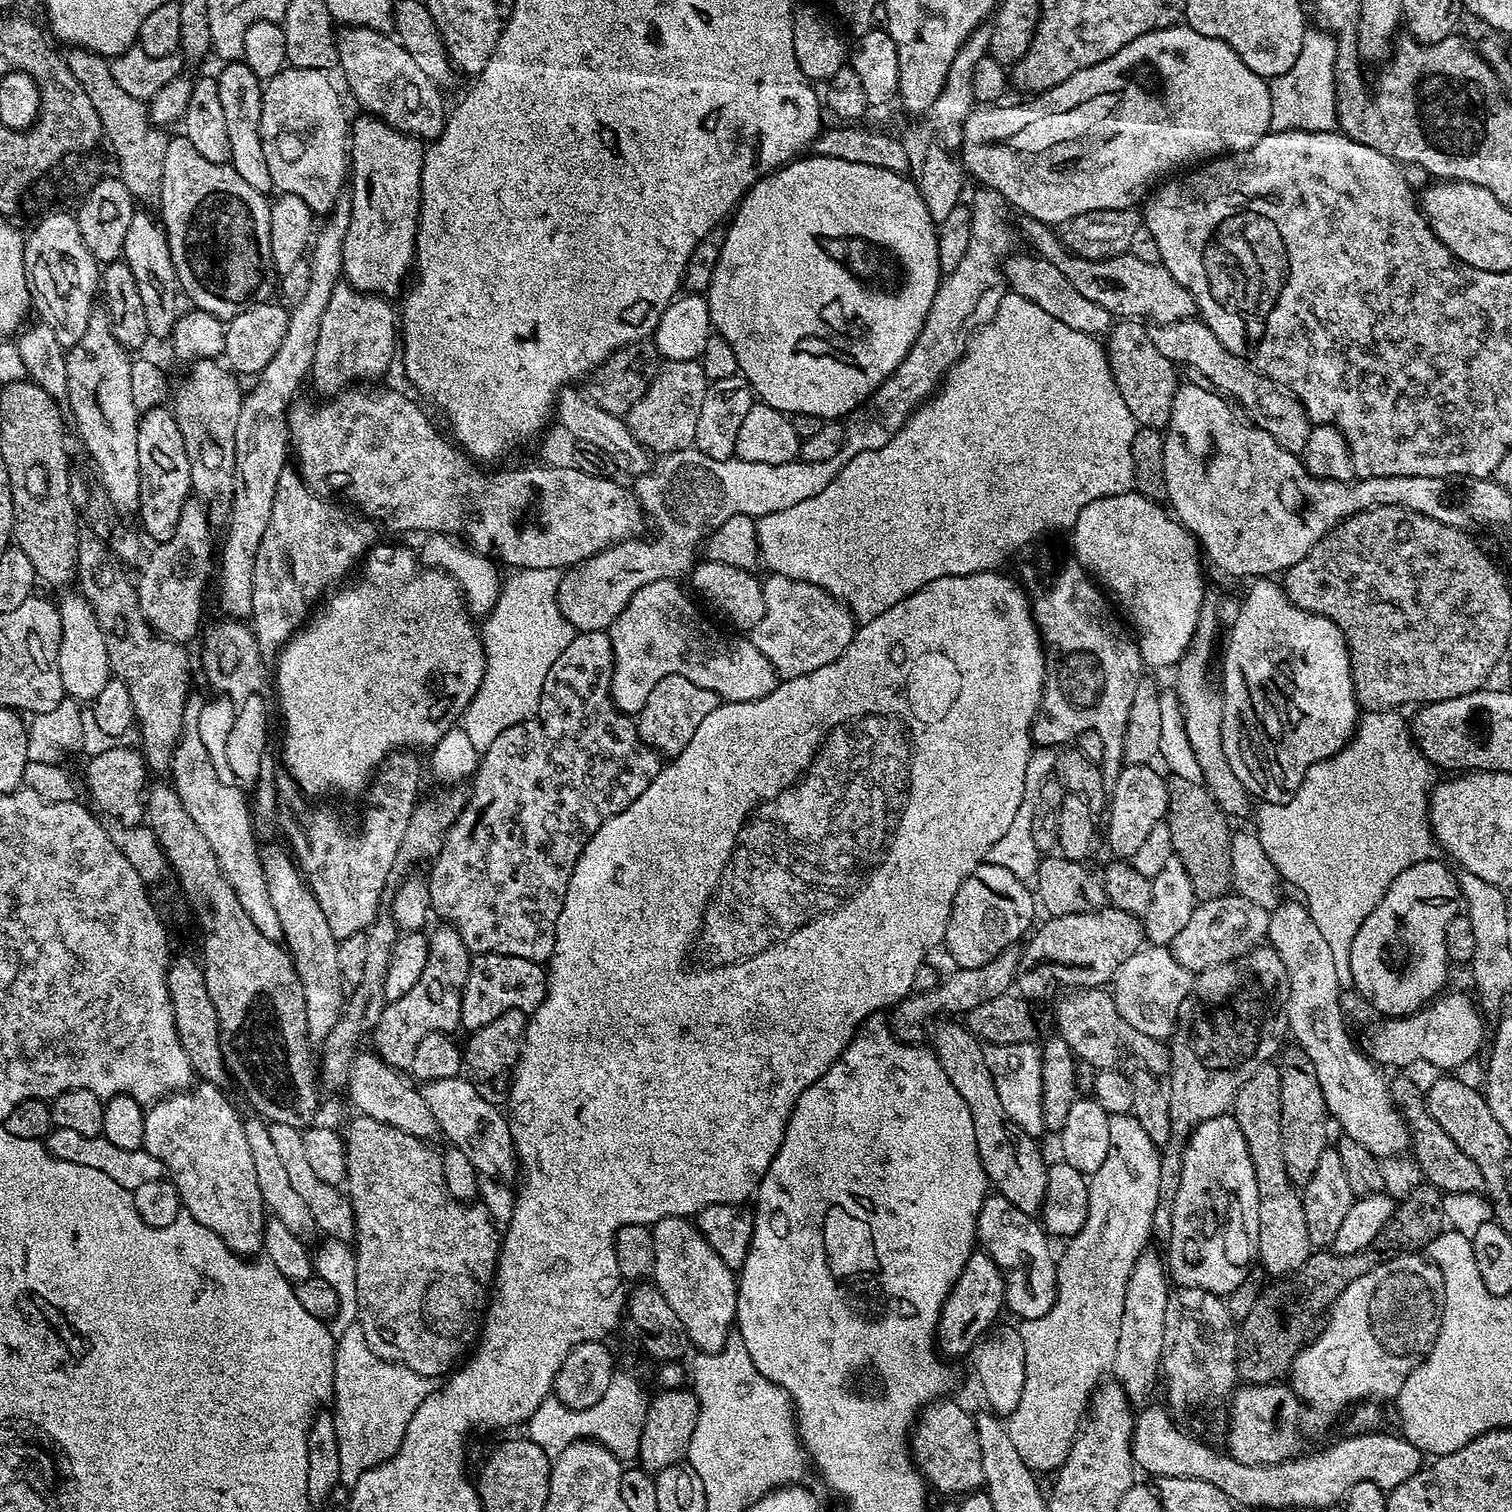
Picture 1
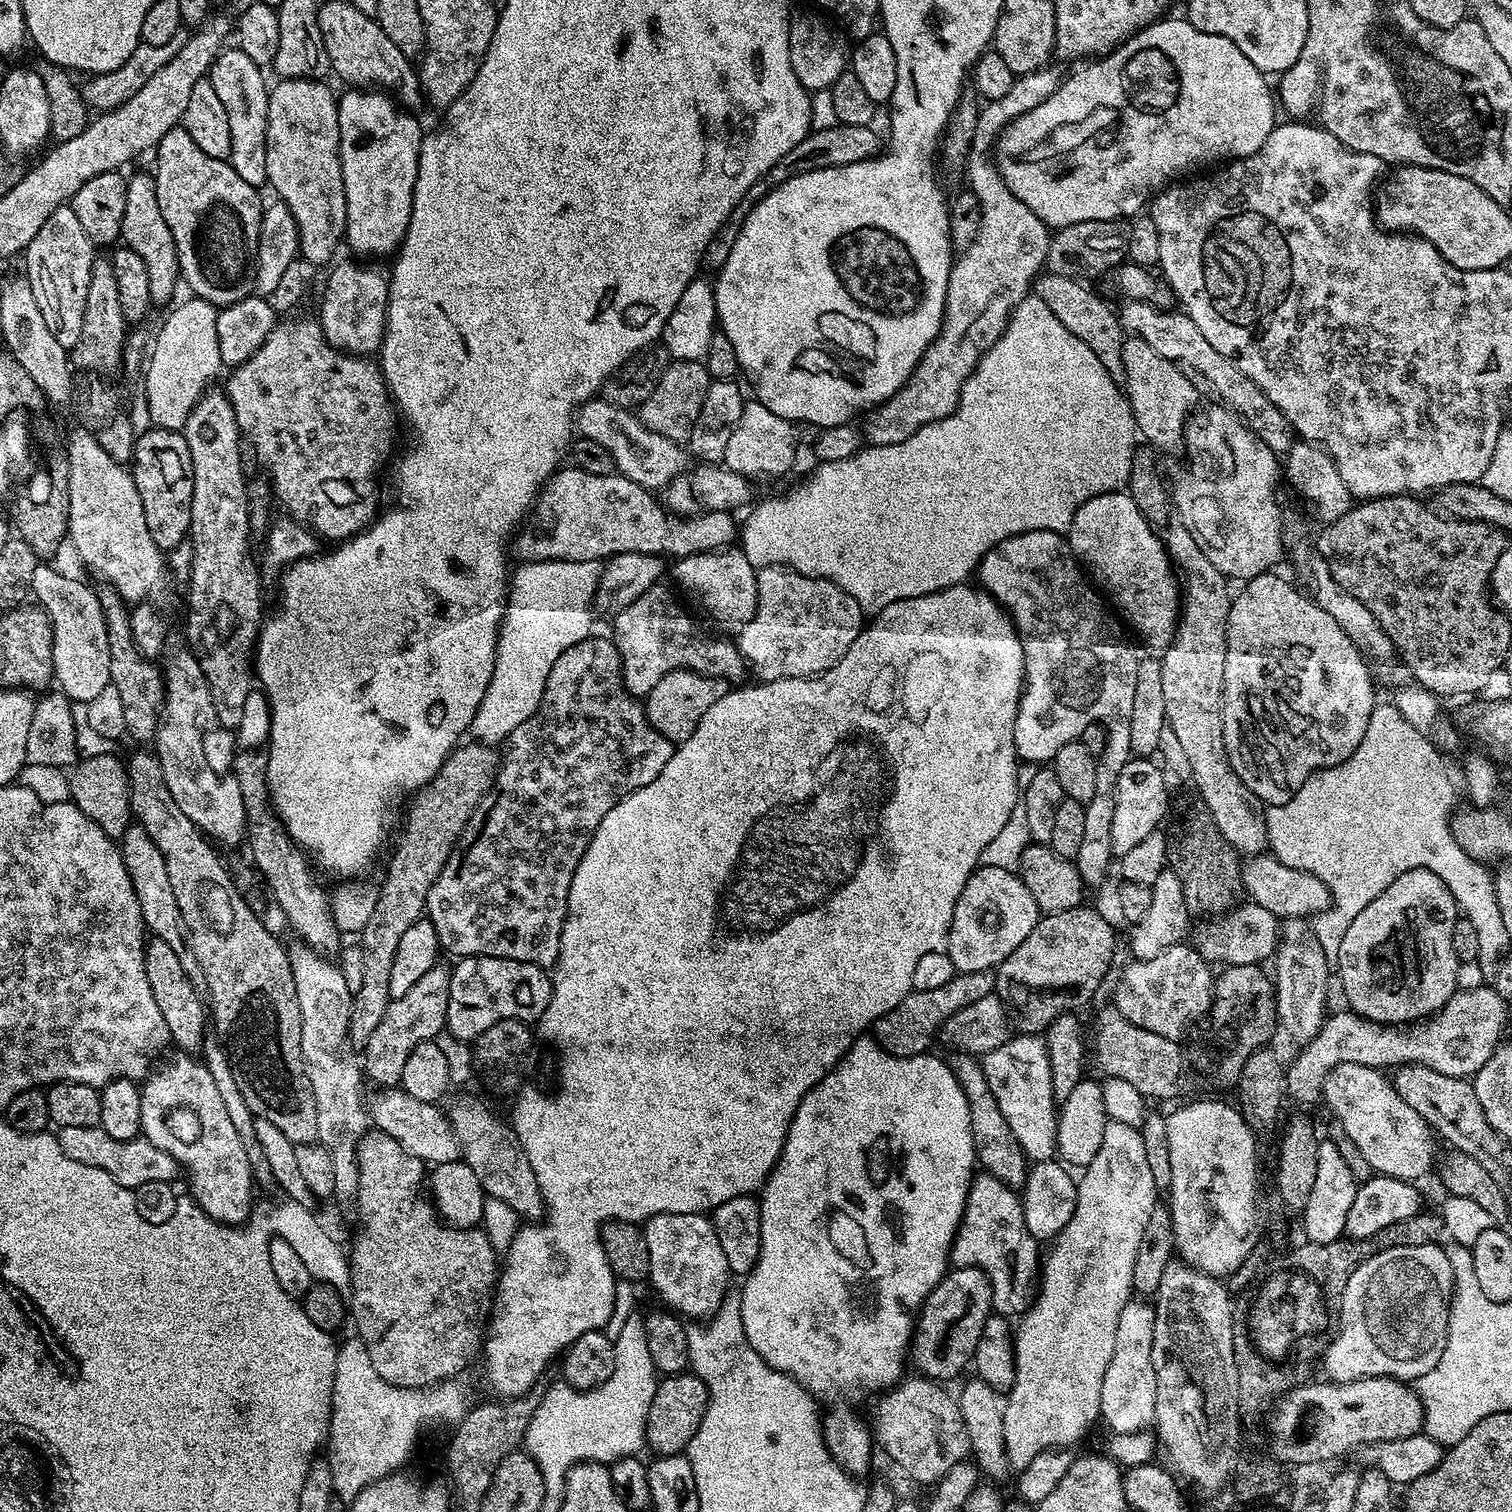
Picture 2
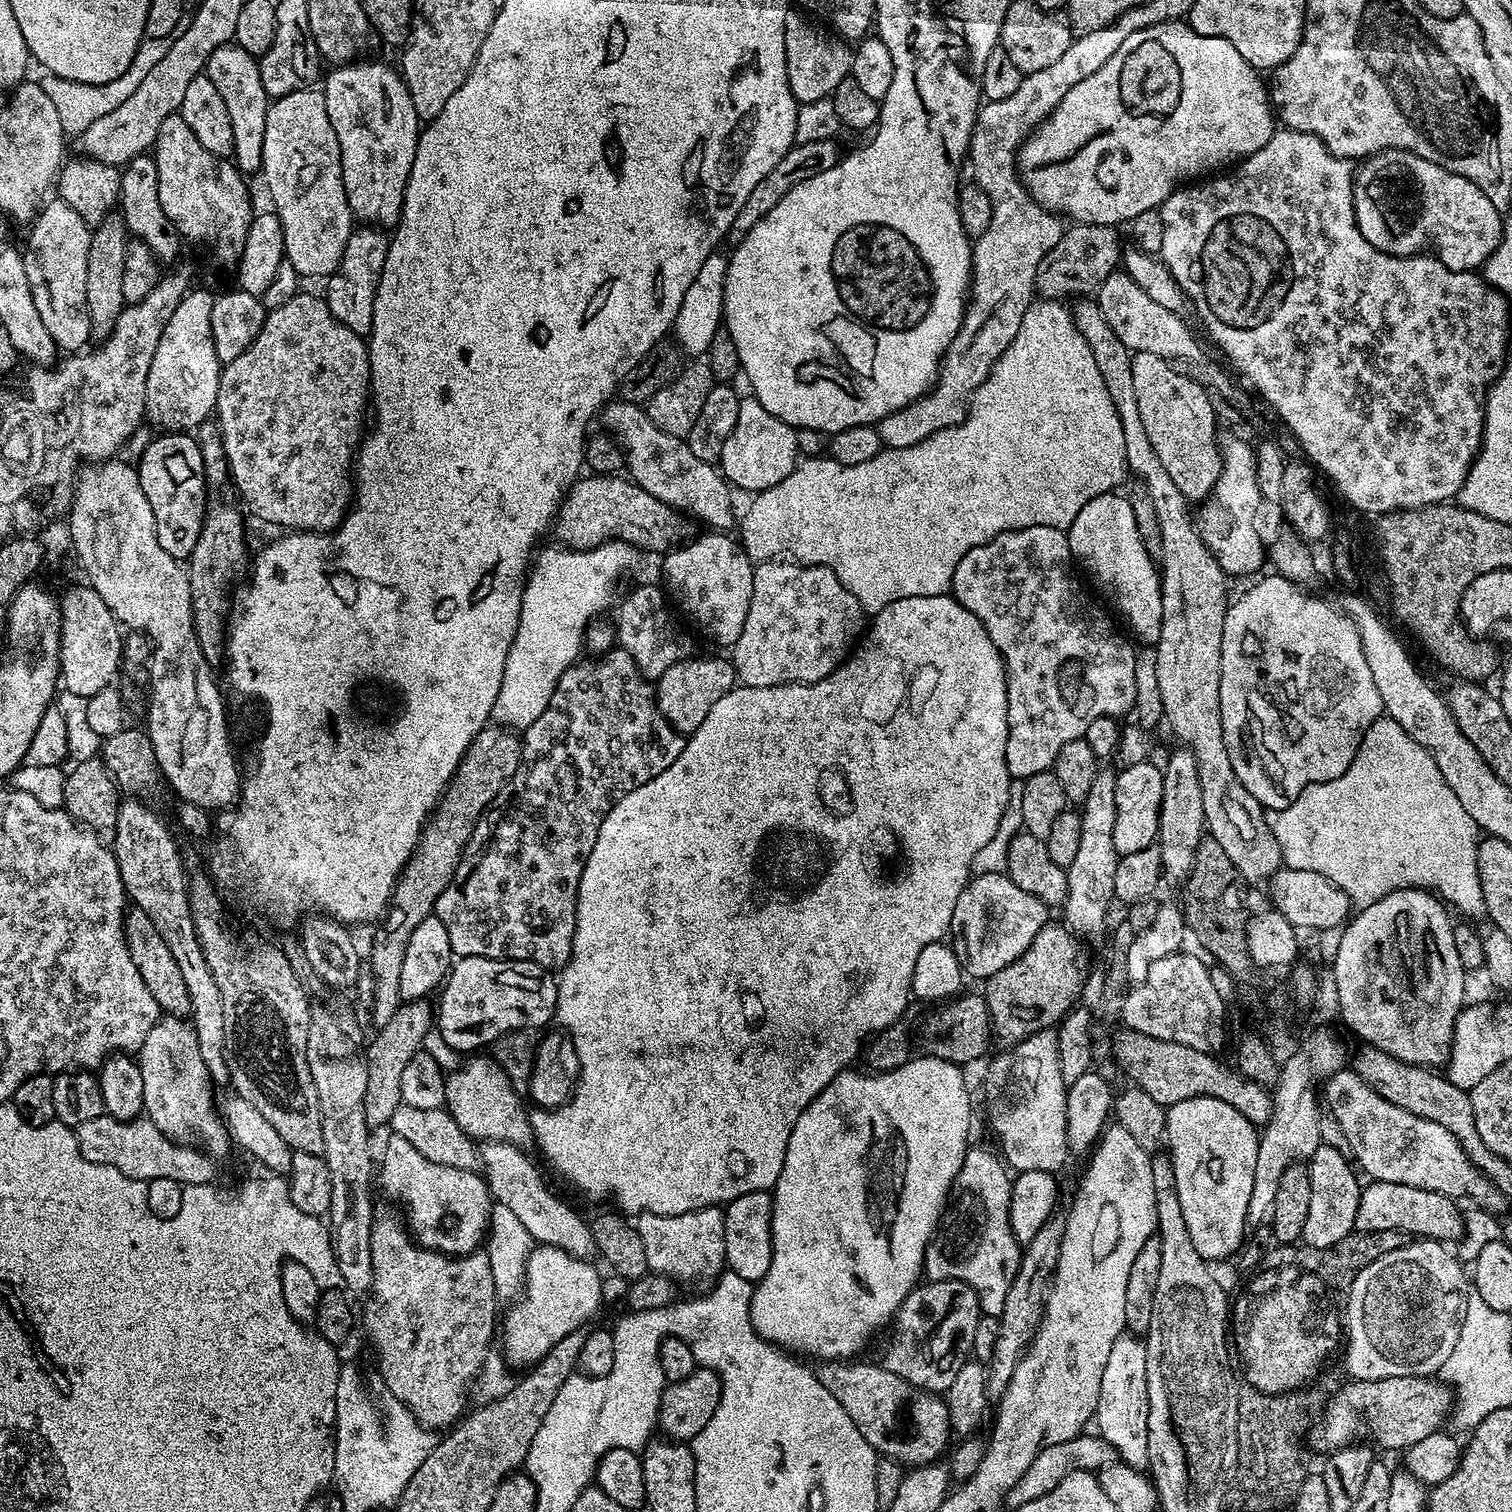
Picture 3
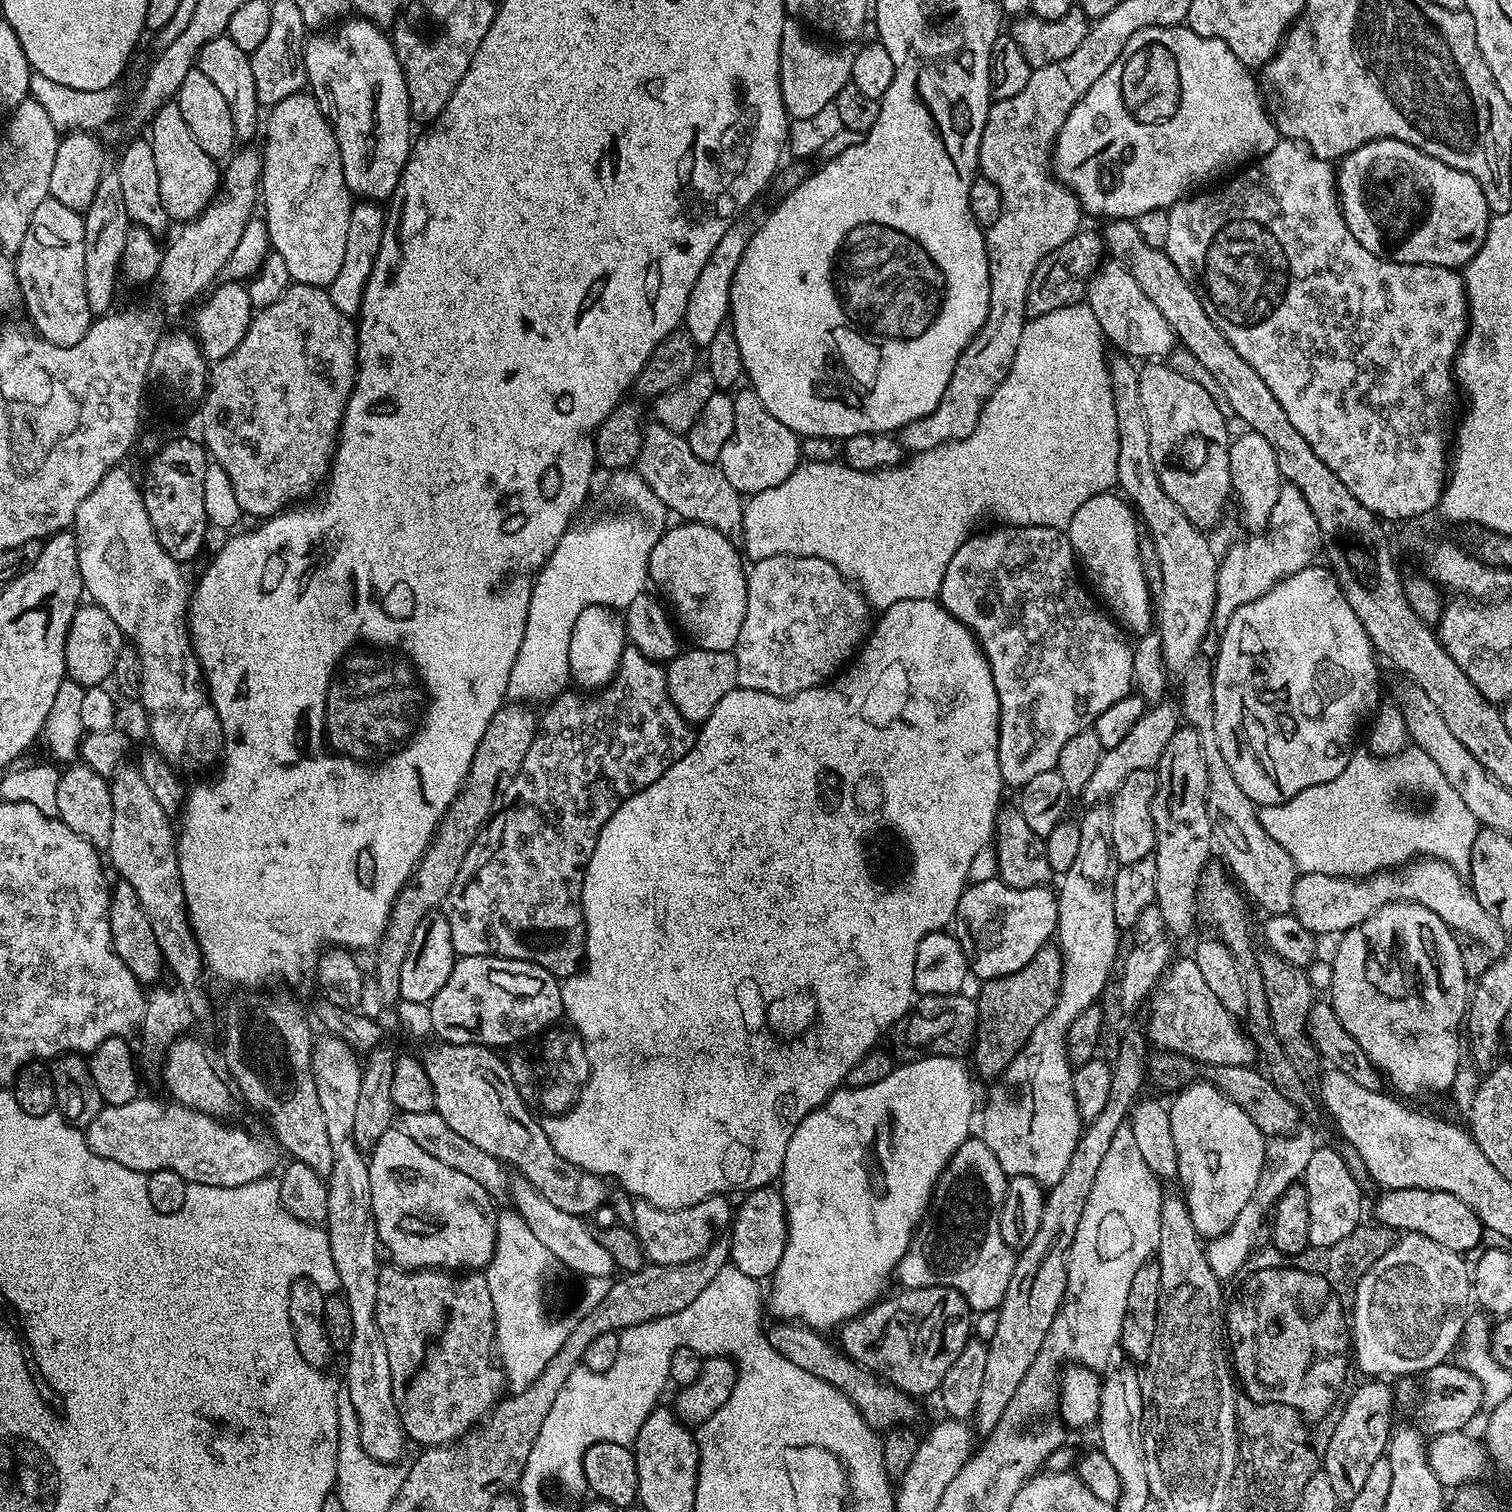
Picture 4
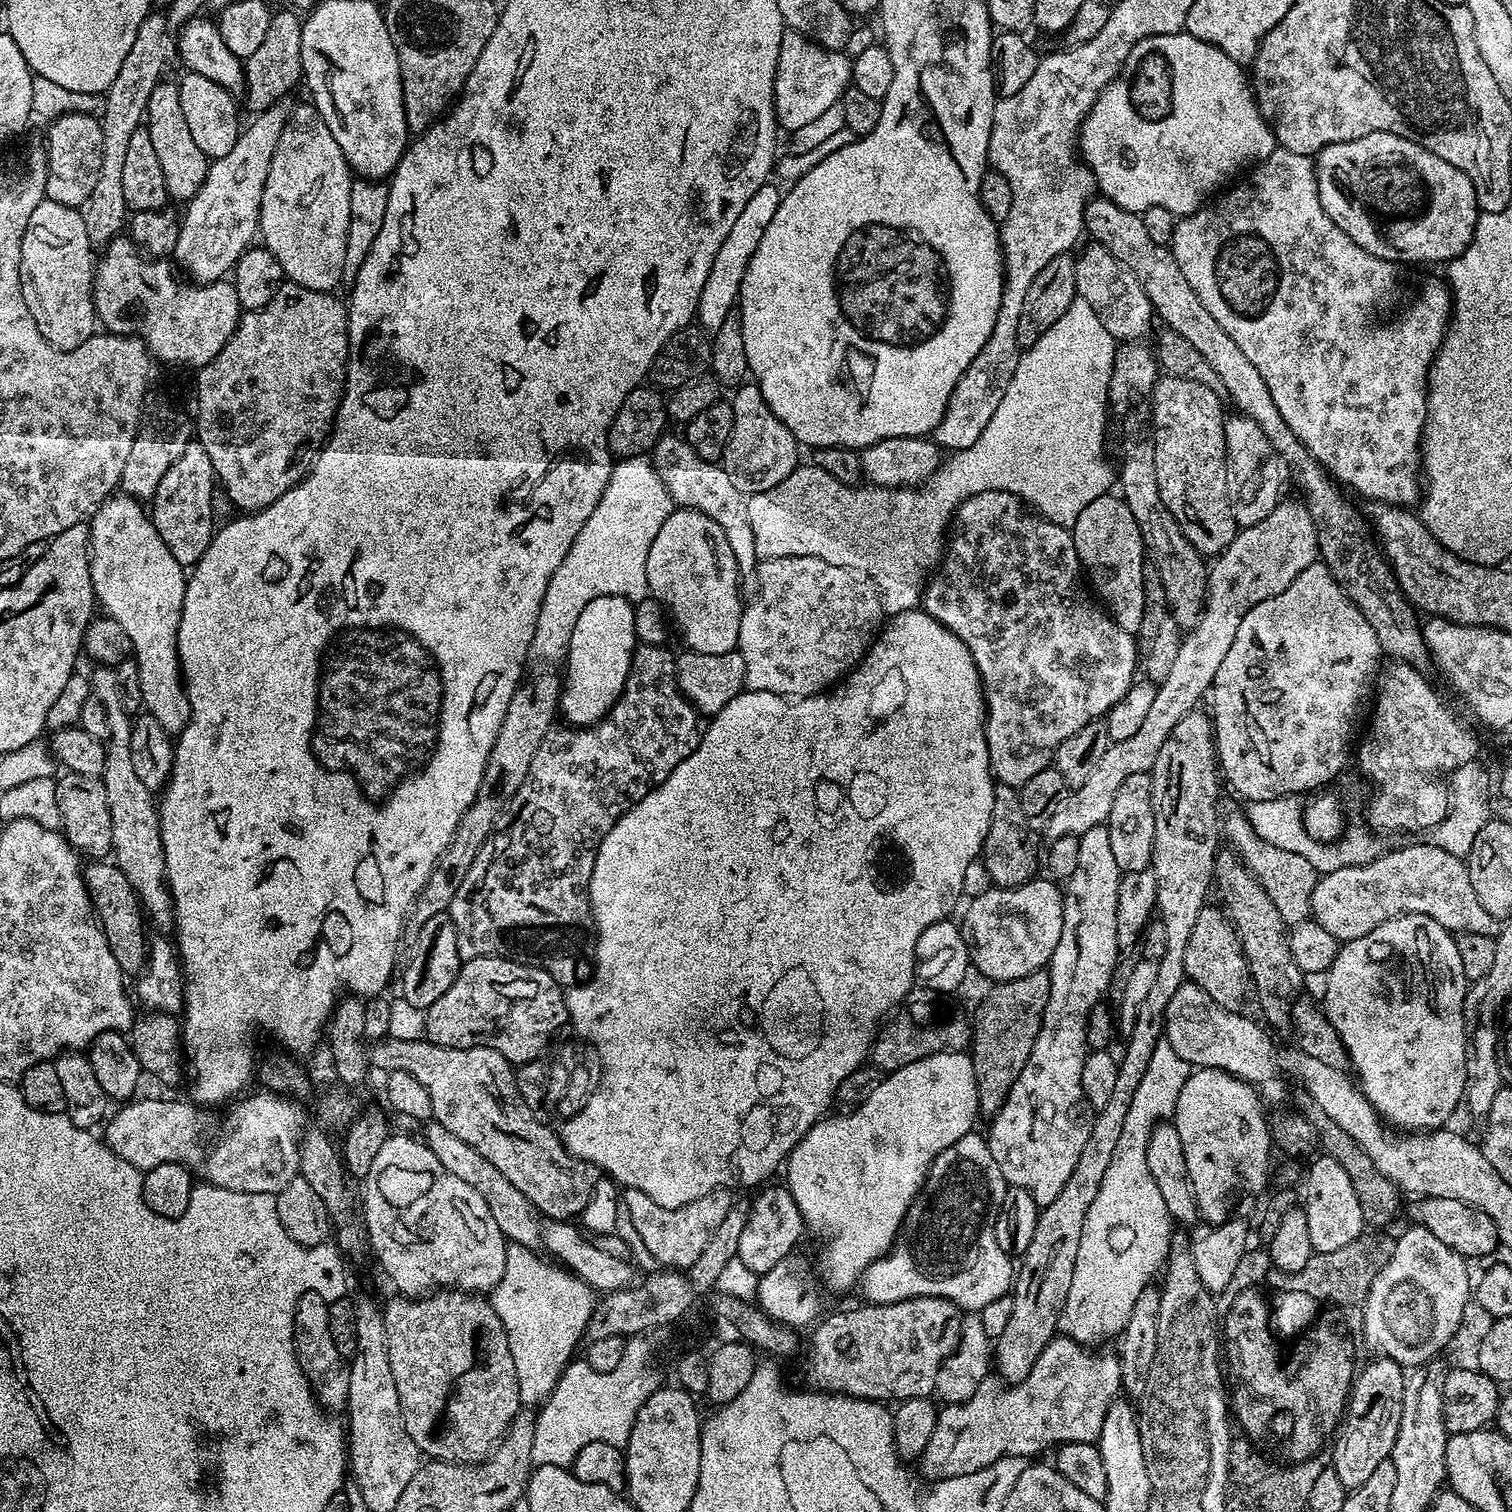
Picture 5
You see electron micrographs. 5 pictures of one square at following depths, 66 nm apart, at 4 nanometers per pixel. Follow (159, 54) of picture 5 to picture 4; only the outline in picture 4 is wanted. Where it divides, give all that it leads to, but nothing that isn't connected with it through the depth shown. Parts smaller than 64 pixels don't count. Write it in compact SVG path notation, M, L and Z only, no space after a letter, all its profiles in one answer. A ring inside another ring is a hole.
M114 170L105 171L94 192L94 202L84 209L86 230L86 302L94 314L104 314L113 307L116 300L116 279L121 279L120 263L122 250L126 250L126 234L133 227L132 219L126 214L126 202L122 199L122 185Z

